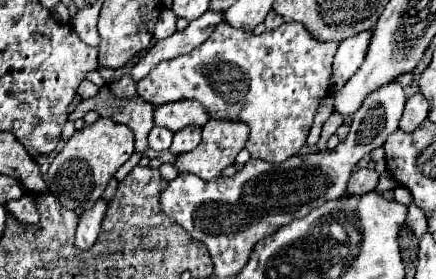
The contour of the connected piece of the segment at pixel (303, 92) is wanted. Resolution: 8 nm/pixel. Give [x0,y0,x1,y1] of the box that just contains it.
[137,22,339,162]

